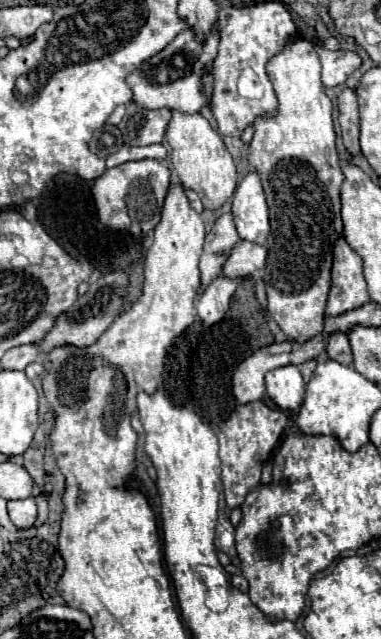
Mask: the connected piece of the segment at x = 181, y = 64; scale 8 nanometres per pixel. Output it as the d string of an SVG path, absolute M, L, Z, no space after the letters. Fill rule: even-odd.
M183 30L159 54L137 66L137 70L133 70L129 78L125 78L127 86L133 90L133 100L145 110L175 108L185 114L199 112L201 106L207 104L207 98L201 94L201 76L203 72L211 70L213 58L217 54L217 44L219 44L217 30L211 36L207 36L205 42L197 42L193 30Z

